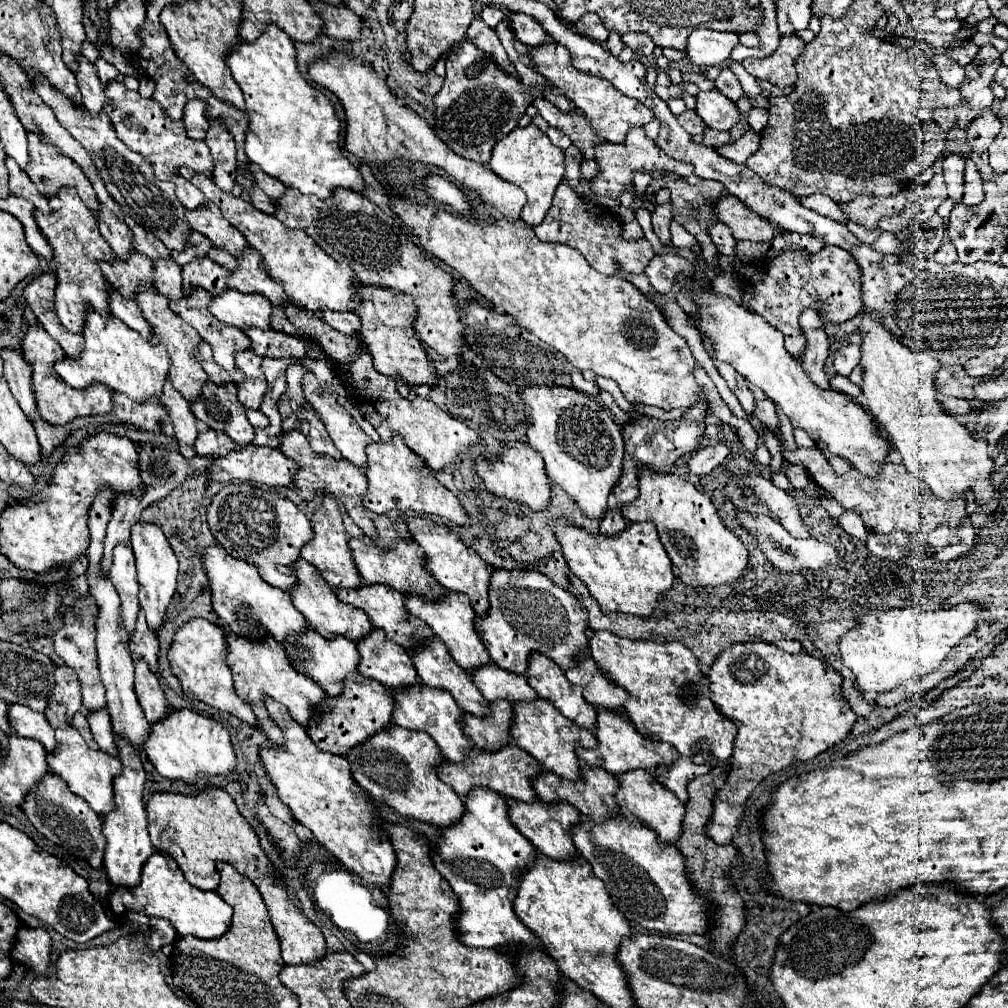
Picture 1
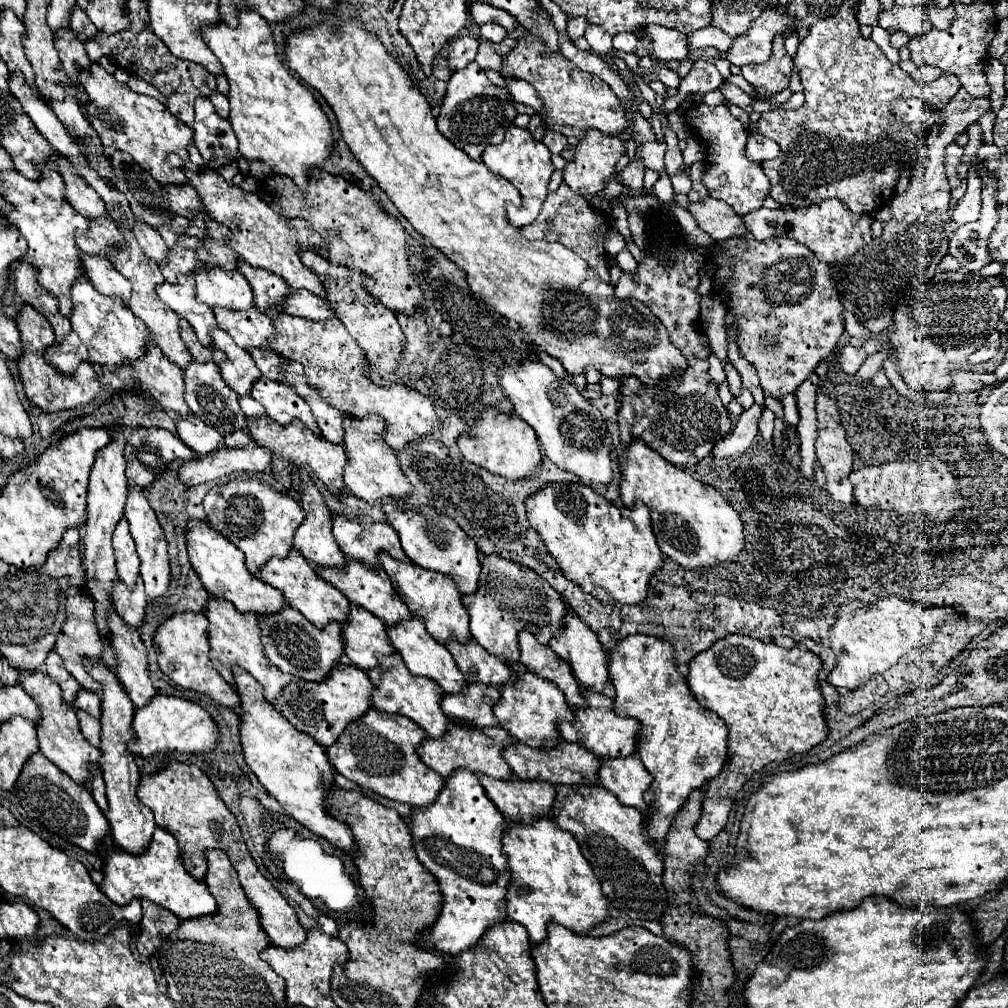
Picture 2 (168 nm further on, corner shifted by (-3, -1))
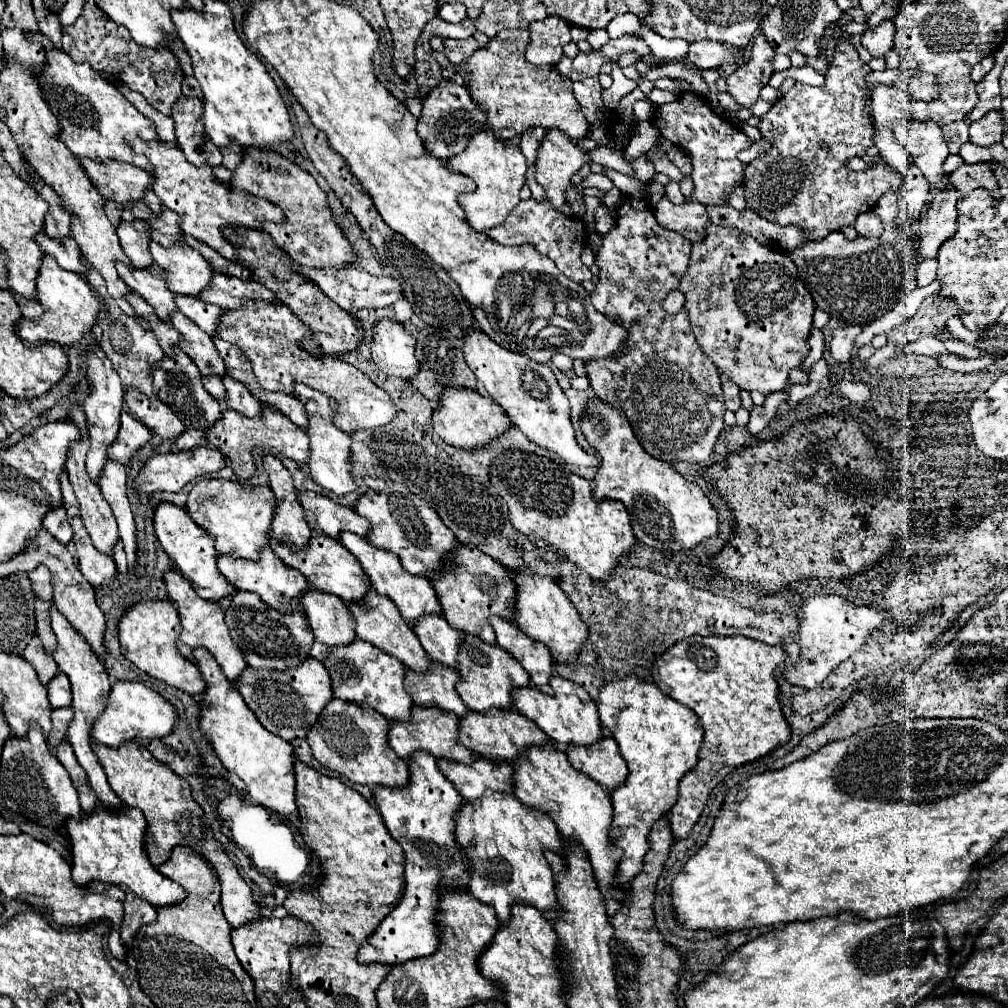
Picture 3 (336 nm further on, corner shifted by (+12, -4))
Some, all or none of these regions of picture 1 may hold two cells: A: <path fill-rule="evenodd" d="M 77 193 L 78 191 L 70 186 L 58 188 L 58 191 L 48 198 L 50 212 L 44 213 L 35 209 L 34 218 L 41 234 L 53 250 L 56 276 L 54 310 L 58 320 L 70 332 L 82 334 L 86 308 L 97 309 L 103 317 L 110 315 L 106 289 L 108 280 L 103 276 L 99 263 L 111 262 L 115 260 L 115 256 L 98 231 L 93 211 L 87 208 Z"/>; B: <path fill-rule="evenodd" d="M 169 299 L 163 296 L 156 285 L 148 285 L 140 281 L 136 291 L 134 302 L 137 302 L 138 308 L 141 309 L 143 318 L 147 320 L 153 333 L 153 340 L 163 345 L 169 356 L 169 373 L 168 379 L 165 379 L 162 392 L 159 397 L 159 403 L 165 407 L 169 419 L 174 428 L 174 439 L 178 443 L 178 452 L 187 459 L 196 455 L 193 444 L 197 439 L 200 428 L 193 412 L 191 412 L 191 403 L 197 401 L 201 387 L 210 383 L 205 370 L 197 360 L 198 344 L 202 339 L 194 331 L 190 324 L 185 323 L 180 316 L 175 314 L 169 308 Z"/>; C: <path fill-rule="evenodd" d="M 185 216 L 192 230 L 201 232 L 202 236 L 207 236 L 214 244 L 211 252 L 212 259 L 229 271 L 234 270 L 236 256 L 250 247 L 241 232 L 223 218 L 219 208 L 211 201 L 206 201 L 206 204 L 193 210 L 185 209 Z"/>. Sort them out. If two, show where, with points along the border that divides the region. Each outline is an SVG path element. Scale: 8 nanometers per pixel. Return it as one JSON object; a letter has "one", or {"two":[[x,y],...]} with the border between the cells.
{"A":"one","B":{"two":[[168,379],[178,391],[190,403]]},"C":{"two":[[214,245],[224,247],[235,257]]}}

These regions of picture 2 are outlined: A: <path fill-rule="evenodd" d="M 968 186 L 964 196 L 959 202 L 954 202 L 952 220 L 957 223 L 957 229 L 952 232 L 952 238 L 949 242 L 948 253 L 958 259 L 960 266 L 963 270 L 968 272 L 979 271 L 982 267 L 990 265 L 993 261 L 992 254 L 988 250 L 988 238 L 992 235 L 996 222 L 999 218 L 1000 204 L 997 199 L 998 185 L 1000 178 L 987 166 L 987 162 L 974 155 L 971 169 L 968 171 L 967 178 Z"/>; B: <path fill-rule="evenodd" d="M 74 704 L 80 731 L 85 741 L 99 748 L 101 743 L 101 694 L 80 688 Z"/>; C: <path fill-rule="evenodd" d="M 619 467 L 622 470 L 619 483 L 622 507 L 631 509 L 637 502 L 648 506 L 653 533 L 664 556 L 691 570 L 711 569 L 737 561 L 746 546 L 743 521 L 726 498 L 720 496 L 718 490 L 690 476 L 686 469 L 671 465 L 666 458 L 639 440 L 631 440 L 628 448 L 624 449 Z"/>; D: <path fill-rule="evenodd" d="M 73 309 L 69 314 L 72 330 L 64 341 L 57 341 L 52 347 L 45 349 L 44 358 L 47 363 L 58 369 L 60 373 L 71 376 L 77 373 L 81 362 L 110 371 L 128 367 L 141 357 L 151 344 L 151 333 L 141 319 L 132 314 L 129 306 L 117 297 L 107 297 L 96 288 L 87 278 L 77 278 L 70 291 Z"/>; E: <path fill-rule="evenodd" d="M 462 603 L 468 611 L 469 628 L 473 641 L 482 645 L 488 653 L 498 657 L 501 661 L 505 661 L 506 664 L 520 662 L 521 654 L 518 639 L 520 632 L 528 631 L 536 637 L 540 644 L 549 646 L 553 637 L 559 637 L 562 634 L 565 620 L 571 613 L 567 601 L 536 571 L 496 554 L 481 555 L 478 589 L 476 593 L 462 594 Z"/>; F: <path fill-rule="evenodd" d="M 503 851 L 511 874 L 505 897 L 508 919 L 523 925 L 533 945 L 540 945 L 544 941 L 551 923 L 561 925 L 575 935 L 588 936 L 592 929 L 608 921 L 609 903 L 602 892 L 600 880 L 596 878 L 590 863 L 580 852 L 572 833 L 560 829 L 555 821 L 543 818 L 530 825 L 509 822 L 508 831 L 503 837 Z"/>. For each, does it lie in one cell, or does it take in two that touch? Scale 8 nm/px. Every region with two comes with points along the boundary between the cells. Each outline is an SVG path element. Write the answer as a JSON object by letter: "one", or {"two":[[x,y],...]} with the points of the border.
{"A":{"two":[[971,168],[973,167],[980,177],[980,214],[976,220],[971,220],[957,226]]},"B":{"two":[[75,709],[81,708],[99,720]]},"C":"one","D":"one","E":"one","F":"one"}

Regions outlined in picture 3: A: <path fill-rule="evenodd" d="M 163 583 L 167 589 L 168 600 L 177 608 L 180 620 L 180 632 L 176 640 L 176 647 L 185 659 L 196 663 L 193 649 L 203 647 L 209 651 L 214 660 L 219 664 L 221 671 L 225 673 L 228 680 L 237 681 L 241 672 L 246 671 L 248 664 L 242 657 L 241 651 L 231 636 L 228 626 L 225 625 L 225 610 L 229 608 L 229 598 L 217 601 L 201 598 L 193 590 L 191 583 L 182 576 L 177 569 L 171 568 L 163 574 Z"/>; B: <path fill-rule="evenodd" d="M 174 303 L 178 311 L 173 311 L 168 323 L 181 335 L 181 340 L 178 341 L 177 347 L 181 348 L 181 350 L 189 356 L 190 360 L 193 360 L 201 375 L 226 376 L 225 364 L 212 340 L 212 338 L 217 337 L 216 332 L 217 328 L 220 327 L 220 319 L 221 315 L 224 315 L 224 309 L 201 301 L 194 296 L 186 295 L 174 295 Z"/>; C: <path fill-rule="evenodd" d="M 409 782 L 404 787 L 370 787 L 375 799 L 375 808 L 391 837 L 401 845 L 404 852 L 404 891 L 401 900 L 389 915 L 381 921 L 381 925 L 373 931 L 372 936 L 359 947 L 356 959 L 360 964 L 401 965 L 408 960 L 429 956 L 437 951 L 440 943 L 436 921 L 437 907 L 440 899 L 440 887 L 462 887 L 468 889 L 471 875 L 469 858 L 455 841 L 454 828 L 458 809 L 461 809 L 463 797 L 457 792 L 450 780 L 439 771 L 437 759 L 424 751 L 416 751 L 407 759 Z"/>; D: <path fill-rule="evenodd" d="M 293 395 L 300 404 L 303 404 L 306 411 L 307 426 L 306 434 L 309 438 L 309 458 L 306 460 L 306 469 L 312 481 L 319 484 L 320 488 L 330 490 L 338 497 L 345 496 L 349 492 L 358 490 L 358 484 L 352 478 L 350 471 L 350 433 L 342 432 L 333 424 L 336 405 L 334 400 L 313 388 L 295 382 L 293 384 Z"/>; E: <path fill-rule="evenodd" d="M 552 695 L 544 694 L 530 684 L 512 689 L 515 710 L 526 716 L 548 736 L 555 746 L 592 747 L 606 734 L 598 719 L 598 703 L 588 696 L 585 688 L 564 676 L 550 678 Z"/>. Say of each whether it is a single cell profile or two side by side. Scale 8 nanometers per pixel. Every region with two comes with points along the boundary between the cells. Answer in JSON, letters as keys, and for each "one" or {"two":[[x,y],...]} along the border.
{"A":"one","B":{"two":[[178,311],[186,315],[211,338]]},"C":"one","D":"one","E":"one"}

